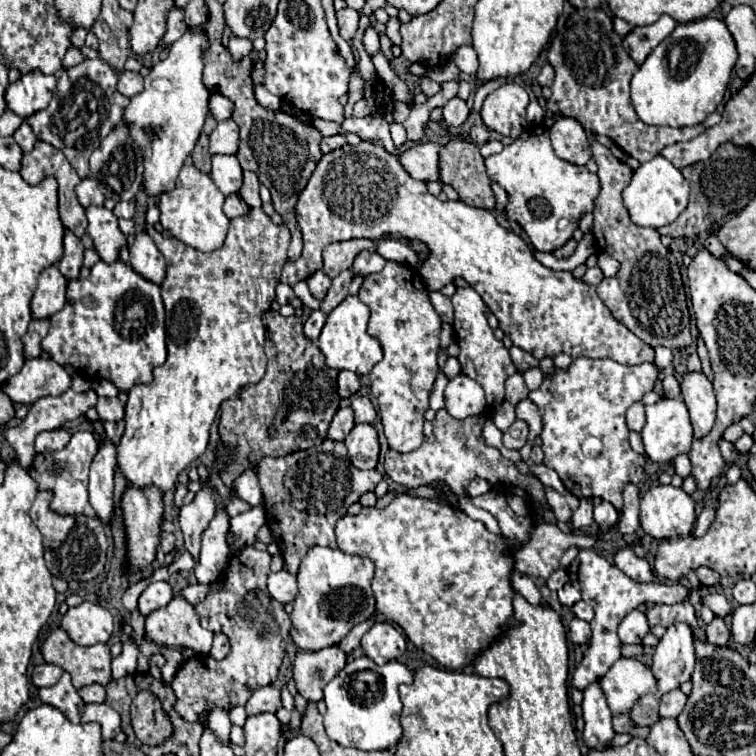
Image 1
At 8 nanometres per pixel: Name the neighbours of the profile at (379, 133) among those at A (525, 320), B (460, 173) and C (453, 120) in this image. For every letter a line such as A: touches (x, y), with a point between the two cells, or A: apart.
A: touches (388, 150)
B: apart
C: apart

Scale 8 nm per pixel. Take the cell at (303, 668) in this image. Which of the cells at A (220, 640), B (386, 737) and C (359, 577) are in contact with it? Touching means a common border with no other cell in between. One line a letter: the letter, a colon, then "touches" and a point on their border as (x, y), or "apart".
A: apart
B: touches (333, 677)
C: touches (318, 650)

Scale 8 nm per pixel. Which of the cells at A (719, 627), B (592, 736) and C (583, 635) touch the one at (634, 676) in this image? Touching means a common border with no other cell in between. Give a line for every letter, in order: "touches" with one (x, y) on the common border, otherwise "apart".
A: apart
B: touches (605, 698)
C: apart

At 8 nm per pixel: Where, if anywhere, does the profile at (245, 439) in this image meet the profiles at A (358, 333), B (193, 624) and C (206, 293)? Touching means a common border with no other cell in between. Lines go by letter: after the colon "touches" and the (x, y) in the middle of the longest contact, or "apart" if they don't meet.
A: touches (324, 359)
B: apart
C: touches (264, 353)

